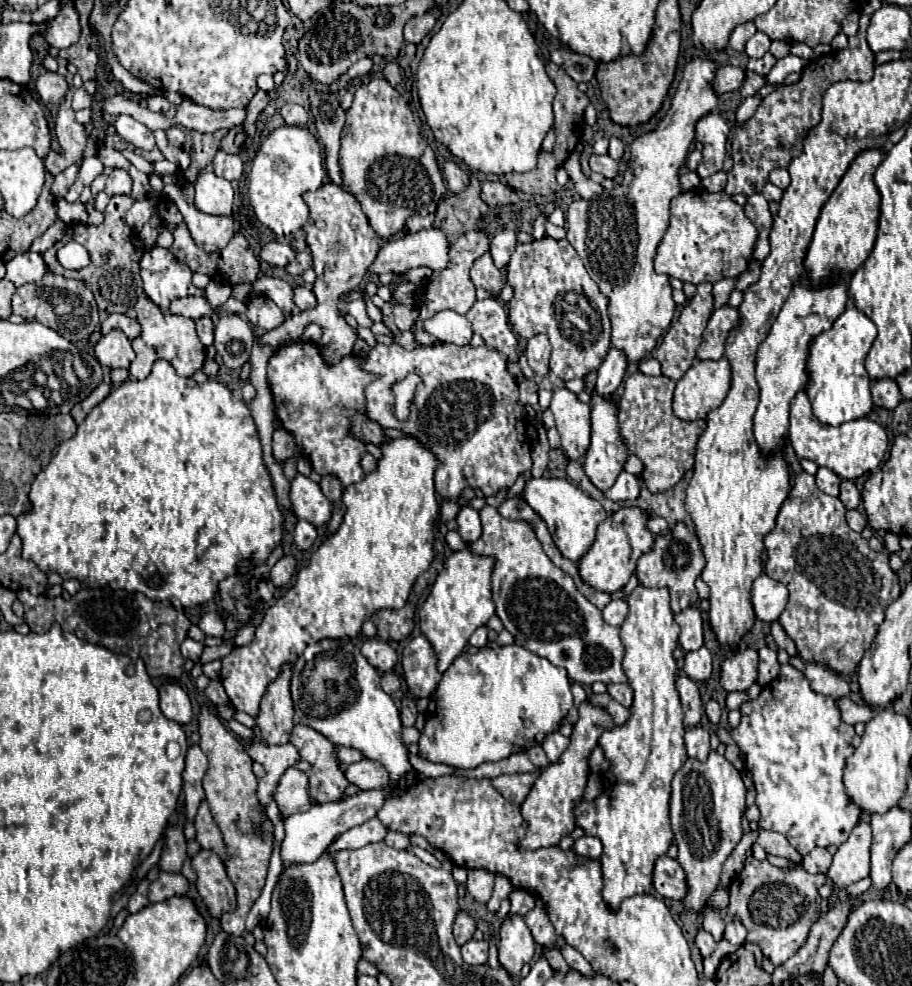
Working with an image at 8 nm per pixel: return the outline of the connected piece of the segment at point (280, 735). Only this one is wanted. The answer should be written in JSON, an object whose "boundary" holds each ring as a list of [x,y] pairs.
{"boundary":[[[286,664],[278,680],[268,686],[256,722],[266,744],[288,744],[290,732],[296,724],[290,698],[290,664]]]}

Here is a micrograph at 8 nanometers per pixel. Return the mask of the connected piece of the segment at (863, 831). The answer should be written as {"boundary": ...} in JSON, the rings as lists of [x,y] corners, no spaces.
{"boundary":[[[860,822],[850,838],[834,854],[834,862],[826,876],[836,888],[848,888],[850,884],[866,878],[870,874],[870,844],[872,830],[868,822]]]}

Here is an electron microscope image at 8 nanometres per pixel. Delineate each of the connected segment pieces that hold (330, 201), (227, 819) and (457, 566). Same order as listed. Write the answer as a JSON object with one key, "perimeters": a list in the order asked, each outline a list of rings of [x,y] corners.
{"perimeters":[[[[326,182],[316,192],[306,192],[304,202],[310,208],[310,220],[304,226],[304,232],[306,244],[308,244],[308,248],[312,252],[312,260],[314,260],[314,272],[316,272],[314,294],[318,298],[318,306],[314,308],[314,314],[304,312],[304,314],[292,316],[282,326],[262,334],[260,338],[264,344],[278,348],[282,344],[300,340],[306,326],[310,322],[316,322],[324,328],[324,336],[320,340],[322,356],[326,358],[326,362],[334,364],[340,358],[350,356],[354,342],[358,340],[356,328],[348,326],[344,316],[338,312],[338,300],[340,300],[340,296],[352,292],[362,282],[368,266],[374,262],[384,240],[370,228],[368,218],[362,212],[358,200],[350,192],[336,186],[334,182]]],[[[204,704],[200,708],[198,716],[198,730],[200,730],[200,748],[208,756],[208,772],[204,776],[204,790],[206,790],[206,800],[210,804],[212,816],[216,824],[220,826],[220,832],[224,834],[224,842],[230,852],[230,860],[226,862],[226,872],[228,878],[232,880],[238,896],[238,904],[234,912],[228,912],[222,916],[220,926],[228,934],[242,936],[244,934],[244,922],[246,916],[260,896],[264,882],[266,882],[266,872],[268,872],[268,862],[272,854],[272,836],[266,836],[260,832],[260,824],[264,820],[258,798],[256,798],[256,776],[252,772],[252,758],[244,750],[244,744],[220,722],[218,714]]],[[[470,546],[454,552],[446,558],[442,572],[438,574],[430,596],[420,610],[420,630],[432,644],[438,658],[438,672],[444,672],[456,656],[460,656],[474,634],[476,628],[484,626],[490,616],[494,616],[494,602],[490,592],[490,574],[494,568],[494,558],[474,556]]]]}

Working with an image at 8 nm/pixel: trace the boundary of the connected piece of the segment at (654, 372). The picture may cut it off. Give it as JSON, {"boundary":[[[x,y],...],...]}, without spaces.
{"boundary":[[[650,356],[648,360],[644,360],[644,362],[640,364],[640,372],[650,374],[650,376],[660,376],[660,374],[662,374],[662,372],[660,372],[660,364],[658,364],[658,360],[656,360],[654,356]]]}

